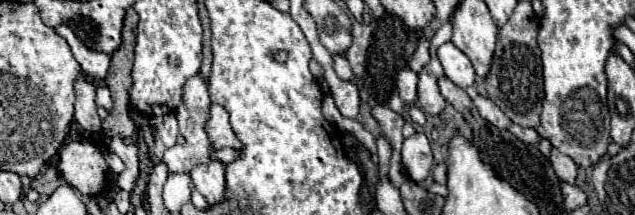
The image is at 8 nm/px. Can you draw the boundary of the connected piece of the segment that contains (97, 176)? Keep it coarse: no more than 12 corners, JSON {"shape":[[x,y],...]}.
{"shape":[[72,141],[58,171],[82,195],[100,195],[110,167],[100,145]]}

